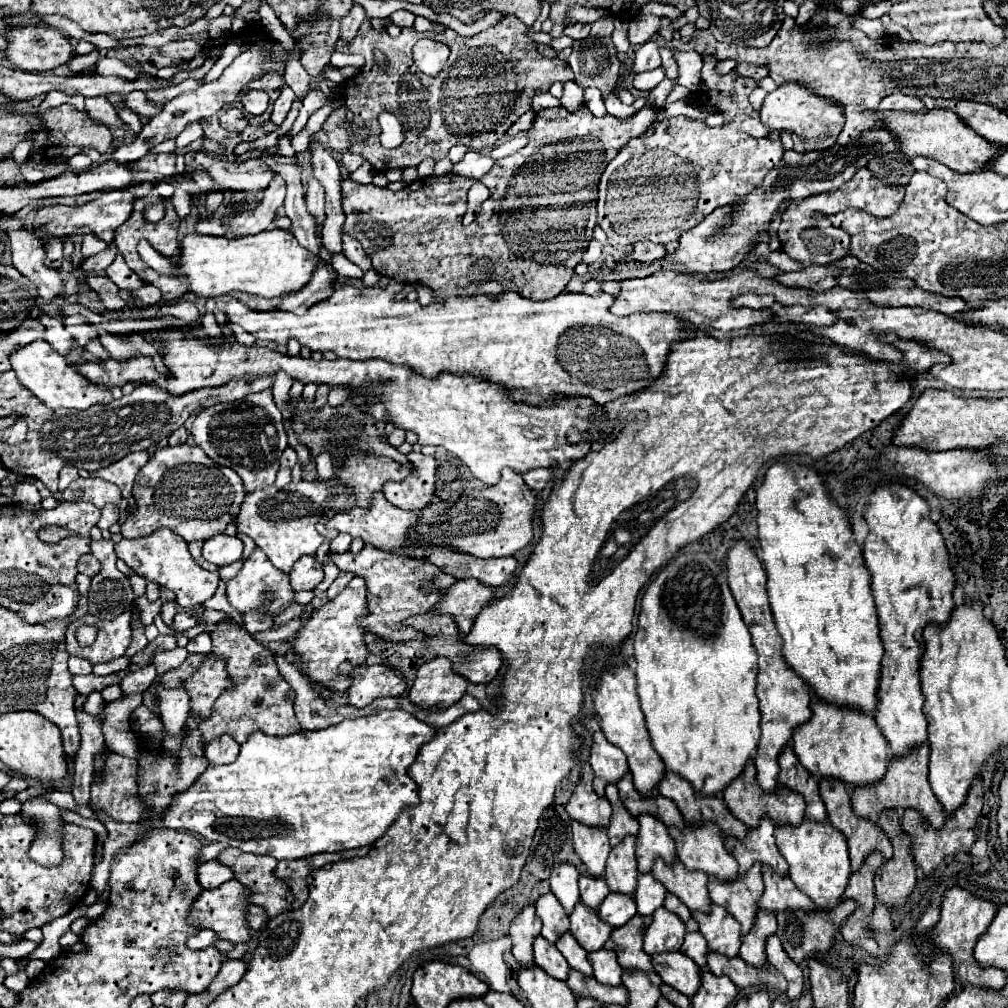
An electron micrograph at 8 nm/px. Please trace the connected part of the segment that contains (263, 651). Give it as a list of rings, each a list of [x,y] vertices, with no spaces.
[[[233,621],[219,623],[217,629],[211,633],[211,639],[211,655],[189,655],[181,667],[163,675],[165,687],[183,687],[183,679],[195,673],[195,669],[199,669],[199,665],[207,657],[223,657],[227,661],[227,671],[233,677],[235,687],[219,695],[219,699],[213,705],[213,715],[207,721],[199,721],[199,731],[203,733],[205,743],[223,733],[229,733],[231,737],[235,737],[237,743],[243,743],[255,729],[263,729],[267,735],[291,735],[301,731],[301,725],[297,723],[293,711],[295,691],[277,671],[273,653],[265,645],[257,643],[243,627],[239,627]]]

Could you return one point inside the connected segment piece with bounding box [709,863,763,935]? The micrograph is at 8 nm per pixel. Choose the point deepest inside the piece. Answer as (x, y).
(739, 897)

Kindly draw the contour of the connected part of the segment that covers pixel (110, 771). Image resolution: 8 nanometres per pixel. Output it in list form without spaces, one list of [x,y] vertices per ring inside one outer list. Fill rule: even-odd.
[[[109,753],[103,779],[91,785],[91,807],[123,823],[139,823],[145,805],[137,795],[137,761]]]

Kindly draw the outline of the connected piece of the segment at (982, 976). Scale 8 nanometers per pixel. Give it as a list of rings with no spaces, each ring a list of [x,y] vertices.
[[[951,887],[945,891],[943,897],[943,905],[941,905],[941,919],[939,923],[933,927],[933,931],[929,933],[929,941],[939,947],[941,951],[949,953],[953,957],[953,967],[955,967],[955,983],[959,983],[961,987],[965,985],[977,985],[977,987],[989,987],[989,989],[1001,989],[1005,985],[1007,973],[999,967],[983,967],[975,961],[973,957],[973,947],[977,943],[977,939],[987,931],[987,927],[991,925],[993,917],[997,913],[997,907],[983,899],[977,897],[961,887]]]

